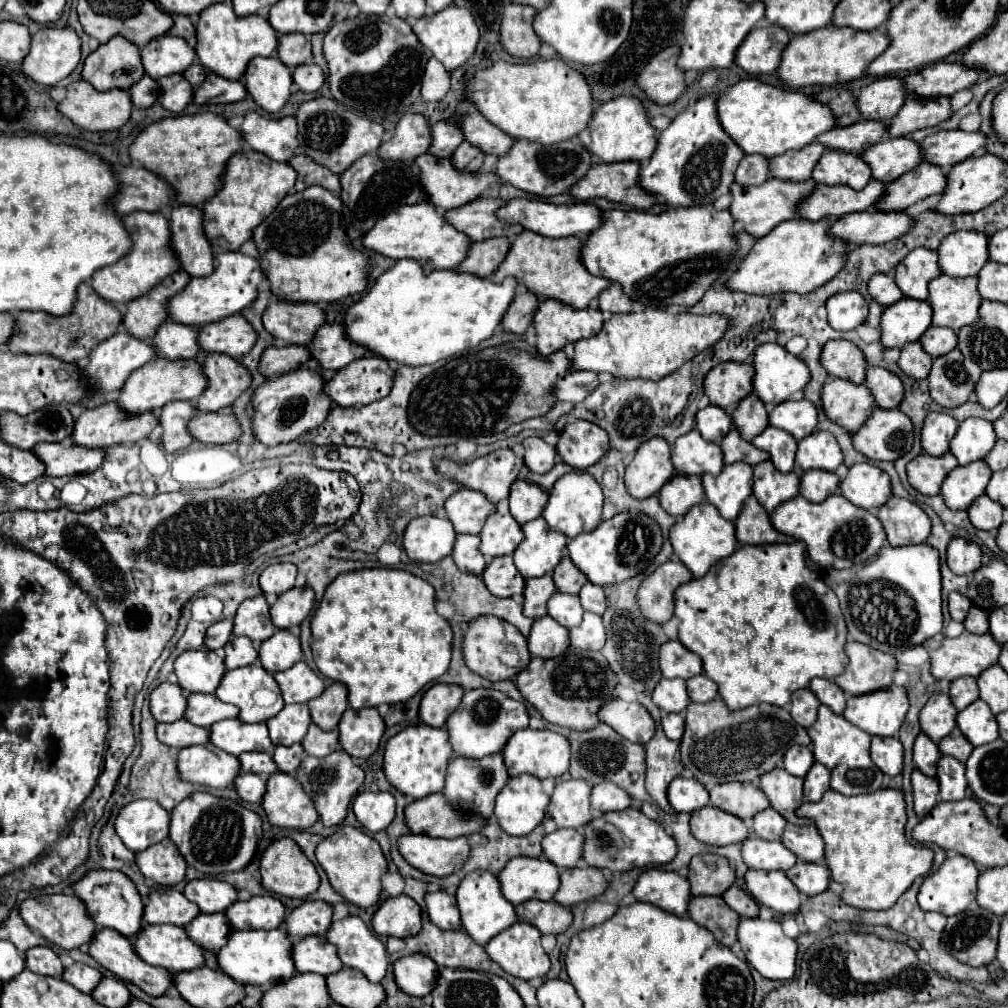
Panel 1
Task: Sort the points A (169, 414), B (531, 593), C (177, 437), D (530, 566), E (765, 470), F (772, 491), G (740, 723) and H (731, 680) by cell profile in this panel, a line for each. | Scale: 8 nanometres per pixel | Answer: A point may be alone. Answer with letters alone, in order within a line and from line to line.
A C
B
D
E F
G
H

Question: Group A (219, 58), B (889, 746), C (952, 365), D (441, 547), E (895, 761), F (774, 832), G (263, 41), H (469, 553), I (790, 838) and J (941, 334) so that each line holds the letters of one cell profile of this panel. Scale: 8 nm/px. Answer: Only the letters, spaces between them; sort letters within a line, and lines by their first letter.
A G
B E
C
D
F
H
I
J

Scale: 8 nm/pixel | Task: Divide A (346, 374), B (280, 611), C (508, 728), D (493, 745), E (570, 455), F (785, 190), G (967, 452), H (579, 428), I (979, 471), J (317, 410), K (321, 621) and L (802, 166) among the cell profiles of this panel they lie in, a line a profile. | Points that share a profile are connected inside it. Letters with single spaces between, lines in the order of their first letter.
A
B
C D
E H
F
G
I
J
K
L

